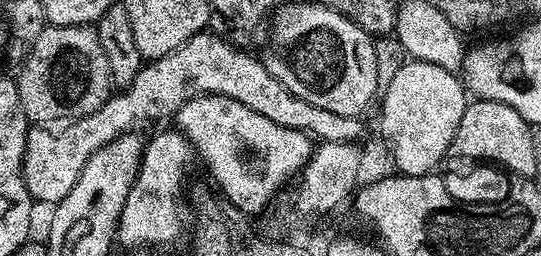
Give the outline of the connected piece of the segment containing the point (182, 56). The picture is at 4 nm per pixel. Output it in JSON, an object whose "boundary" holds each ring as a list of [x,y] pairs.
{"boundary":[[[205,30],[178,50],[145,63],[129,88],[109,96],[94,114],[71,121],[65,132],[52,132],[56,130],[48,126],[29,127],[24,151],[26,190],[37,205],[54,206],[62,202],[62,198],[74,190],[74,182],[78,182],[78,174],[82,174],[82,166],[86,166],[90,154],[120,136],[140,130],[136,128],[151,120],[175,117],[176,111],[196,96],[234,98],[242,102],[242,106],[250,106],[250,110],[262,114],[262,118],[270,118],[270,122],[278,126],[302,132],[316,142],[351,144],[363,141],[364,124],[360,116],[343,116],[322,110],[322,106],[310,106],[310,102],[290,94],[278,78],[271,76],[261,59],[256,57],[255,60],[250,53],[215,36],[212,30]]]}

